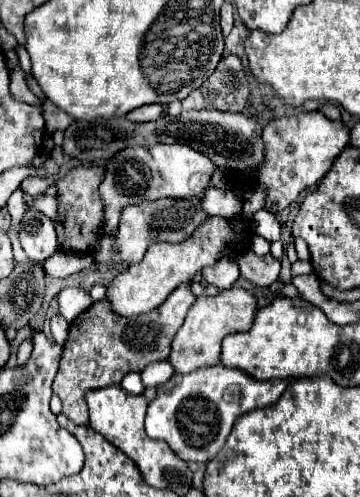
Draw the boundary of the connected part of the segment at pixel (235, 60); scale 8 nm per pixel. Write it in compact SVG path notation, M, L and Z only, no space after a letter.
M224 56L214 74L196 88L188 98L182 100L184 110L220 110L220 112L242 112L250 96L248 78L240 56Z

